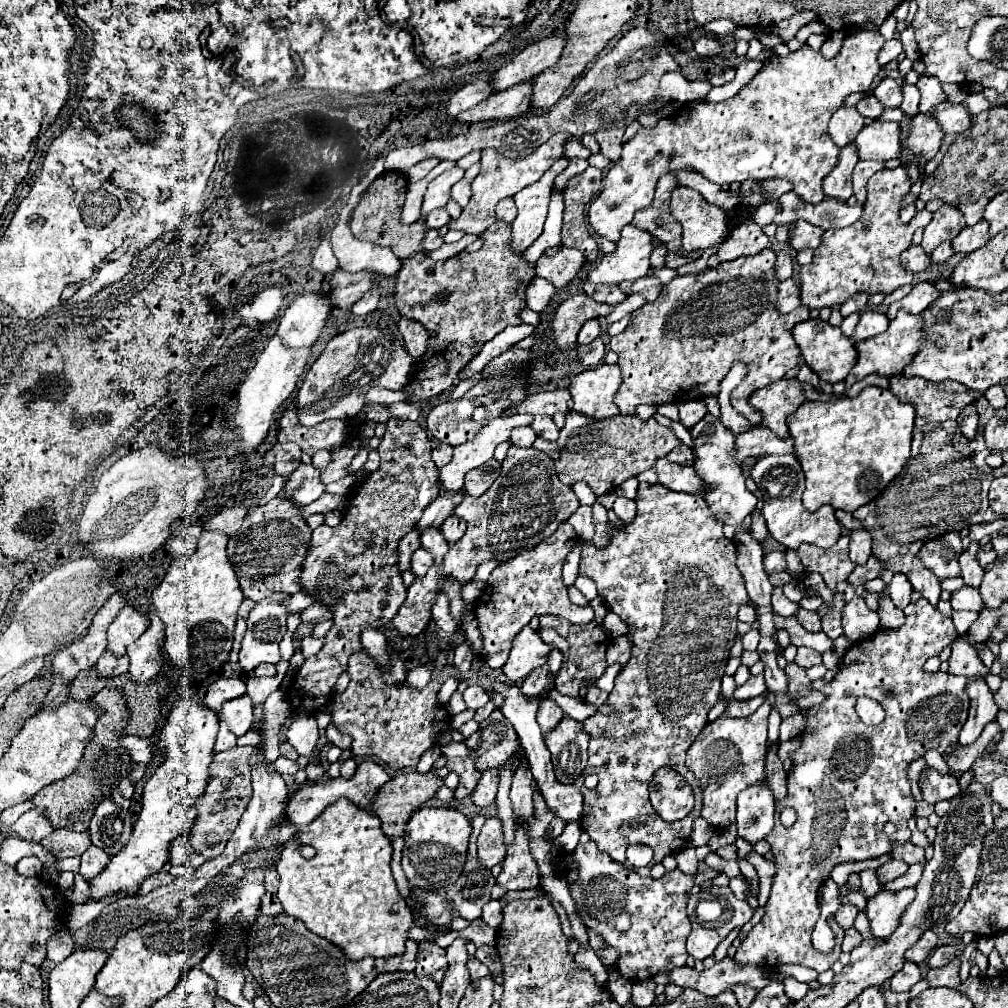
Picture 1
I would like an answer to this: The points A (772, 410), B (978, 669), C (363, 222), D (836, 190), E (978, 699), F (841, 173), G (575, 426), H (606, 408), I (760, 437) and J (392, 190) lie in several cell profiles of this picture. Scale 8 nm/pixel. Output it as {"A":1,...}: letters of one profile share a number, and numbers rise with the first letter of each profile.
{"A":1,"B":2,"C":3,"D":4,"E":5,"F":4,"G":6,"H":7,"I":8,"J":3}

